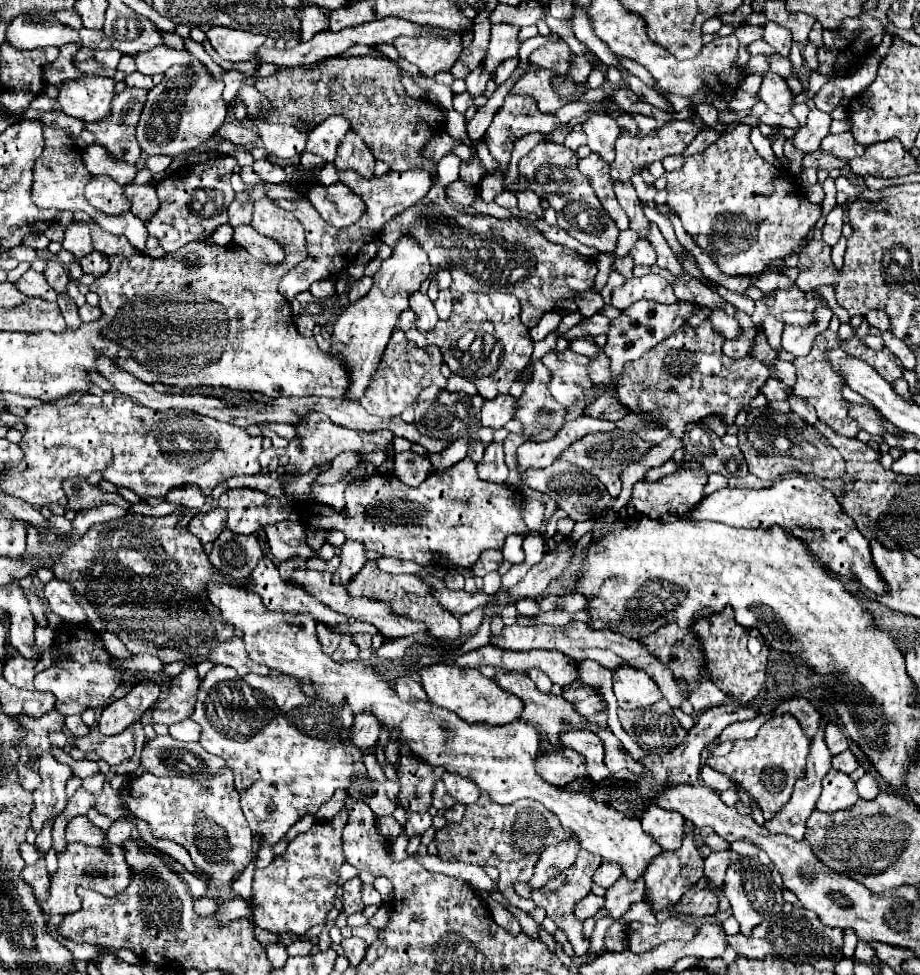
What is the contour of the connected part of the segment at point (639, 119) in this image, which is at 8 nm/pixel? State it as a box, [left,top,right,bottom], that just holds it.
[629,113,657,136]

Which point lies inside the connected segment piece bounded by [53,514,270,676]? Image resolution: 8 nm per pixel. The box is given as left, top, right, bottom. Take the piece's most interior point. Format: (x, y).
(146, 580)

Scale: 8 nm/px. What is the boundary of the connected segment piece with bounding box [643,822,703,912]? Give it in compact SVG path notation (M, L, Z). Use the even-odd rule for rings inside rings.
M685 822L685 840L683 846L675 852L663 852L657 858L653 858L653 862L649 864L649 868L643 874L645 880L645 904L649 906L651 912L659 912L663 908L673 906L675 902L681 900L681 896L689 890L691 884L695 884L697 880L701 880L703 876L703 856L699 854L695 840L693 840L693 830L691 824Z

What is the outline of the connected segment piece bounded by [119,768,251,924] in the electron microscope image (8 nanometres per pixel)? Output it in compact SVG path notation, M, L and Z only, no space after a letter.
M229 768L211 778L205 778L205 780L193 780L189 776L159 778L159 776L151 776L149 772L145 772L143 776L129 780L119 790L119 800L121 800L121 806L127 806L135 818L141 818L149 824L153 838L173 840L189 852L193 864L207 876L205 878L207 898L217 902L215 918L219 924L227 924L229 920L239 920L243 916L251 916L249 904L233 890L237 872L245 870L251 862L251 832L249 832L249 824L241 812L241 802L239 802L235 784L233 784L233 772Z

